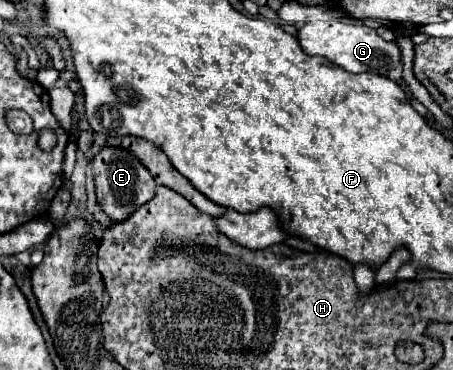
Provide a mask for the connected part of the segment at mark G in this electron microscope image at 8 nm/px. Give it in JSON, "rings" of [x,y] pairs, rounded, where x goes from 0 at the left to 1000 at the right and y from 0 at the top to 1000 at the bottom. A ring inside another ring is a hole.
{"rings":[[[678,59],[669,76],[660,76],[656,108],[678,146],[713,151],[766,195],[828,195],[854,205],[859,189],[885,173],[881,124],[872,114],[845,108],[823,76],[810,76],[806,65],[775,70],[757,59]]]}

